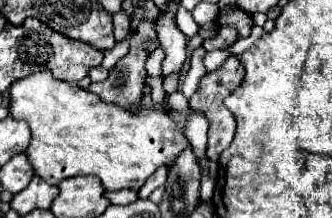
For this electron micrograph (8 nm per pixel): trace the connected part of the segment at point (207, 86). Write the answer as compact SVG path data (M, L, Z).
M229 54L227 60L221 64L219 70L207 72L207 74L201 78L197 92L195 92L193 98L189 100L189 106L191 106L195 112L203 112L205 118L207 118L207 122L209 122L209 132L207 132L207 136L209 136L207 156L209 156L209 160L213 160L213 162L217 162L219 154L221 154L225 148L229 148L229 144L231 144L231 140L233 140L233 114L229 114L229 110L223 106L223 98L229 96L229 94L241 84L243 72L245 72L245 70L243 70L241 58L239 58L237 54Z

